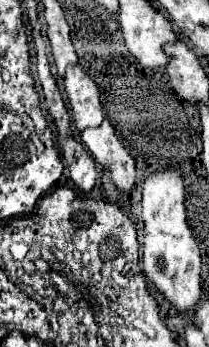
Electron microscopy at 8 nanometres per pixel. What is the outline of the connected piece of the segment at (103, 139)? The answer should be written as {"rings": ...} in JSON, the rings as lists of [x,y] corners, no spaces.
{"rings":[[[105,119],[97,129],[85,129],[81,141],[91,157],[112,174],[119,191],[129,191],[136,184],[137,173],[134,158],[121,145],[113,125]]]}

